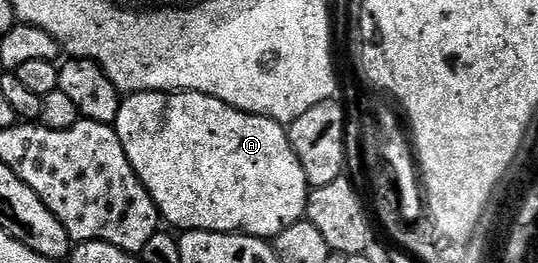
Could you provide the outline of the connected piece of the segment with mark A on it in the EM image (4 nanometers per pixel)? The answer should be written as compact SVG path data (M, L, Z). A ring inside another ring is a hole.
M129 93L119 102L119 111L114 124L117 135L121 139L121 147L125 147L125 155L133 167L133 171L141 179L141 183L149 191L149 195L159 208L160 218L167 221L179 231L209 231L210 233L242 233L248 237L262 237L274 239L285 227L304 220L307 212L307 195L309 186L305 179L305 171L297 159L297 155L291 146L291 140L287 138L287 129L279 122L268 117L258 117L245 111L237 111L221 99L213 99L209 95L200 93Z

